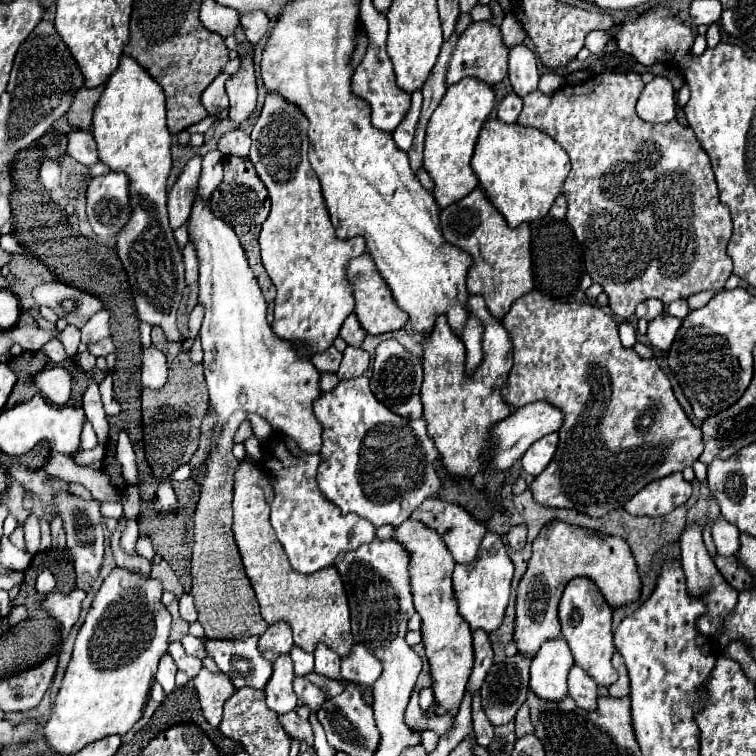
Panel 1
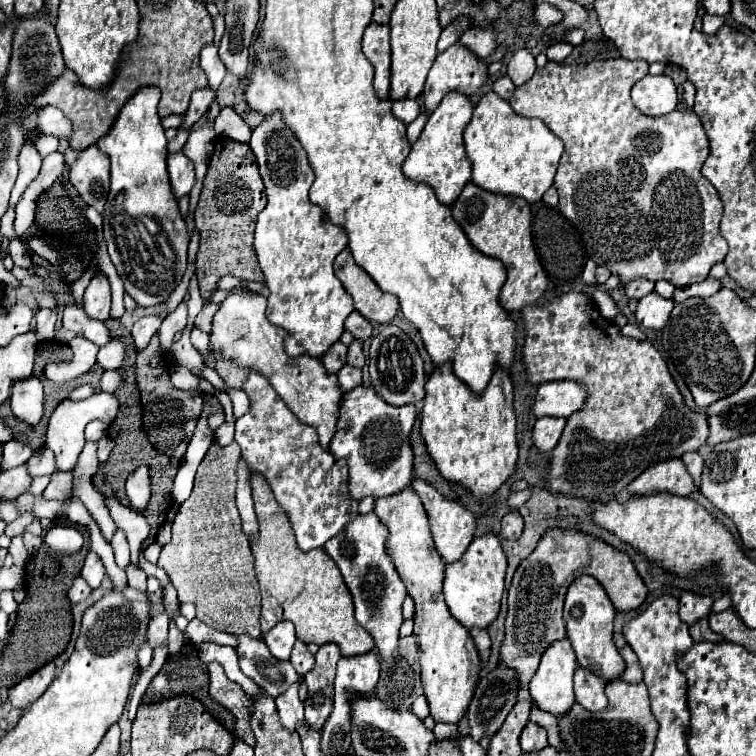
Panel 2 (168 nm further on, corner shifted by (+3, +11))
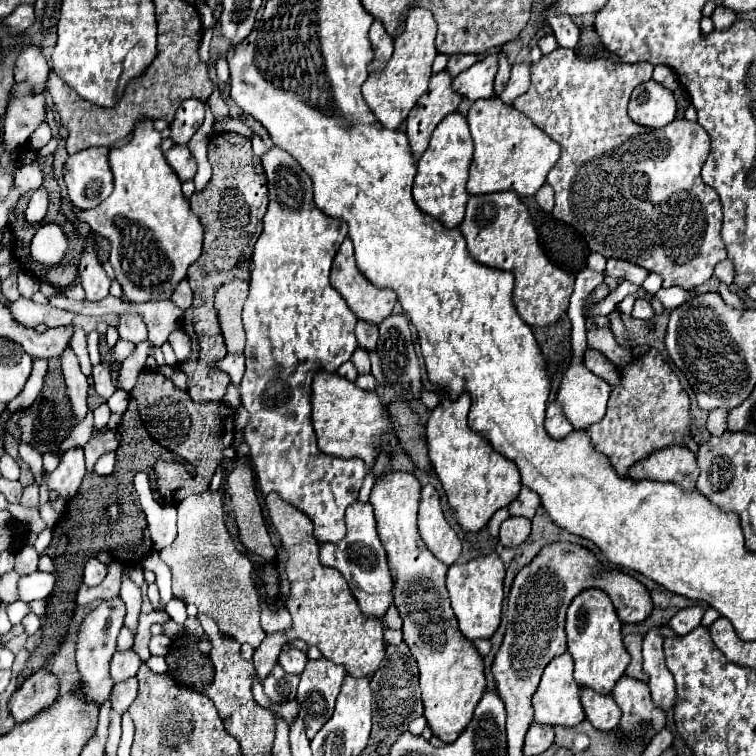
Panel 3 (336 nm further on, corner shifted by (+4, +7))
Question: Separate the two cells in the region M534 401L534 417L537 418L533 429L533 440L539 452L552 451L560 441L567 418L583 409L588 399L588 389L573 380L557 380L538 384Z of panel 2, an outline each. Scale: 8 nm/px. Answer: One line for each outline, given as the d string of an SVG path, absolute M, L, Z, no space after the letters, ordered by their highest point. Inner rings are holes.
M557 380L538 384L534 401L534 417L563 417L583 409L588 389L573 380Z
M539 417L534 424L533 440L539 452L552 451L560 441L566 426L567 418L563 417Z

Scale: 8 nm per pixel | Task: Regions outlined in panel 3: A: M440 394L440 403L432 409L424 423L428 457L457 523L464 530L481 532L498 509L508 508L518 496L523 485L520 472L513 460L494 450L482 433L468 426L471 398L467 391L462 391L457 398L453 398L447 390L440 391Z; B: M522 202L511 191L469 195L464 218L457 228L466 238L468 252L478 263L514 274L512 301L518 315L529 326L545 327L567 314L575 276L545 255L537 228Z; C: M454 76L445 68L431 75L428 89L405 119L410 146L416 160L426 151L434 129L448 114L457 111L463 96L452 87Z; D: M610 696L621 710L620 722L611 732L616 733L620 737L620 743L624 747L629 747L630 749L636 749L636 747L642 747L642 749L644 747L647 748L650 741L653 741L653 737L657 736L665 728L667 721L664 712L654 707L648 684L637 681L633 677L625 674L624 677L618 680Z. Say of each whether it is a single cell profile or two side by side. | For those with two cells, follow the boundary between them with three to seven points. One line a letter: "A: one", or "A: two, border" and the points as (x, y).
A: one
B: one
C: one
D: one

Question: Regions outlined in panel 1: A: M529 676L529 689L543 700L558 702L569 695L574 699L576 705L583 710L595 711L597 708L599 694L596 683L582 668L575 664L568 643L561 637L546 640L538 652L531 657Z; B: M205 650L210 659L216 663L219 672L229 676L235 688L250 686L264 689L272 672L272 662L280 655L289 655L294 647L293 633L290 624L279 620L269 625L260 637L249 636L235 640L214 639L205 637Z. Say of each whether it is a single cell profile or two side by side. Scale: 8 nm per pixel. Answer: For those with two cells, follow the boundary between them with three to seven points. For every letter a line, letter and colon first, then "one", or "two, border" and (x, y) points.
A: two, border (574, 662), (566, 675), (568, 694)
B: two, border (259, 637), (257, 649), (271, 662)

